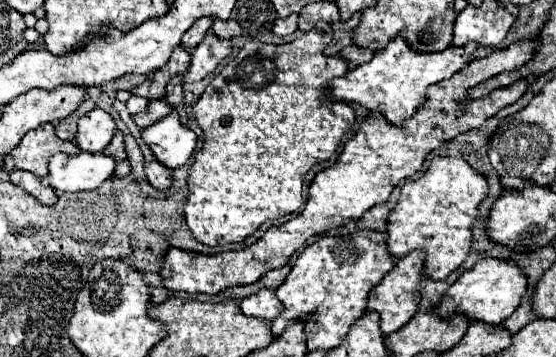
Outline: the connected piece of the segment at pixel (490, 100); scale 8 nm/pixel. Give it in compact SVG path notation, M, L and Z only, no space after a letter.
M521 41L521 43L513 43L505 51L493 51L485 59L471 61L453 77L443 79L441 83L435 83L433 87L429 87L423 105L415 111L413 117L403 121L403 125L399 127L385 123L381 115L371 113L361 123L359 131L345 143L345 149L339 155L337 163L315 175L315 179L309 185L307 203L295 219L279 227L269 227L257 243L241 251L199 255L199 253L189 253L177 247L169 247L169 251L165 251L165 259L159 271L163 285L169 291L207 293L207 295L217 295L223 289L235 287L235 285L249 285L259 281L267 271L287 265L289 257L297 249L301 249L309 237L315 237L317 233L323 233L329 229L337 229L347 221L357 221L373 205L385 203L393 187L401 179L421 171L429 151L437 149L445 141L451 141L463 131L481 127L499 109L515 103L525 93L525 87L529 87L525 79L509 87L495 89L483 99L467 99L467 91L477 83L487 81L503 71L513 71L521 67L533 57L533 51L535 51L533 41Z

